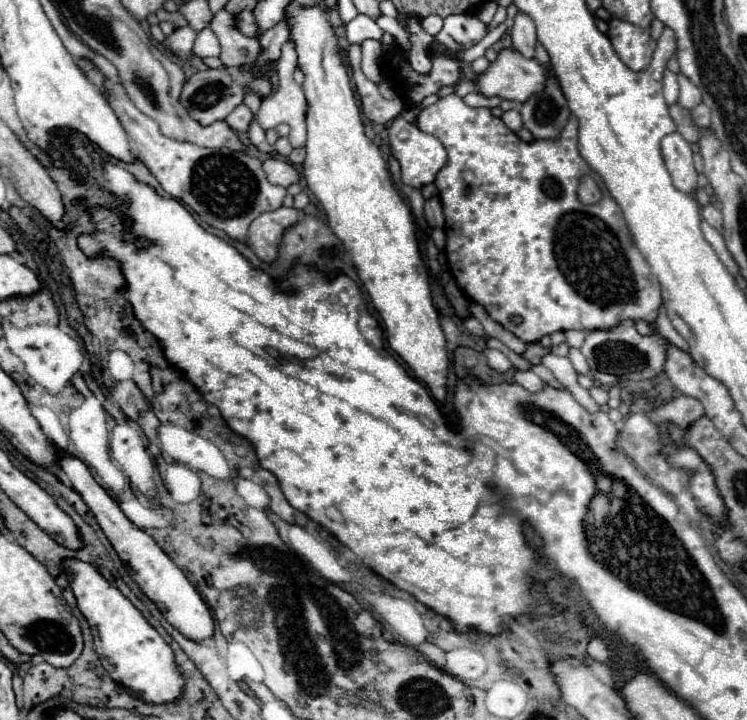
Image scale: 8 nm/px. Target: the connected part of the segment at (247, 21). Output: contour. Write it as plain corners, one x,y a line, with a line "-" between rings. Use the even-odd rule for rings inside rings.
242,11
236,15
236,27
240,33
244,33
246,37
258,37
260,35
260,27
256,23
256,17
252,11

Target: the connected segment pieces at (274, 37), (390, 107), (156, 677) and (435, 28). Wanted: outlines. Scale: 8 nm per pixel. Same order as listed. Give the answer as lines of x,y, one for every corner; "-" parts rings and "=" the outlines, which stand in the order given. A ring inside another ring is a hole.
280,21
278,25
274,25
268,31
264,31
262,37
260,37
260,43
262,43
262,49
264,49
264,53
260,57
260,63
262,65
266,61
276,63
278,57
280,57
280,47
282,47
284,41
288,41
288,37
290,37
290,27
288,27
286,21
=
360,43
350,45
348,49
348,63
352,67
354,85
358,89
362,101
362,113
372,123
388,123
396,115
402,113
404,101
402,99
384,99
378,91
378,85
368,81
368,77
360,71
=
78,559
66,561
66,573
72,585
72,591
78,599
78,607
90,623
96,653
110,673
110,677
124,685
134,697
148,703
166,703
176,701
184,689
184,677
178,669
170,645
162,635
142,617
142,613
118,591
114,589
96,567
82,563
=
430,15
430,17
420,19
420,27
422,27
426,33
430,33
430,35
436,35
436,33
442,29
442,25
444,25
444,21
442,21
442,17
438,17
438,15

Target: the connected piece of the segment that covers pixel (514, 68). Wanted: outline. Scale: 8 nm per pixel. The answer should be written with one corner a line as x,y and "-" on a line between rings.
502,49
488,69
474,77
478,93
484,97
498,95
510,101
528,101
530,95
544,89
546,71
534,59
524,59
514,49

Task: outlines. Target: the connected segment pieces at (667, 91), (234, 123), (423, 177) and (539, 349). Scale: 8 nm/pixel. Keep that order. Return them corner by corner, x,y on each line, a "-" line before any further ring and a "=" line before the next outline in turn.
664,71
664,97
668,105
674,105
678,101
678,81
672,71
=
240,105
240,107
236,107
236,109
226,117
226,123
228,123
234,131
248,131
252,119
254,119
252,111
250,111
248,107
=
398,117
390,125
388,139
390,139
392,153
398,159
400,169
402,169
402,183
406,183
410,187
420,189
420,187
432,183
436,173
446,165
446,149
444,149
444,145
434,135
422,133
414,123
408,123
404,117
=
530,343
528,349
526,349
526,353
524,353
524,357
526,357
530,363
540,363
540,357
546,355
546,353
548,353
548,349
542,347
540,343

